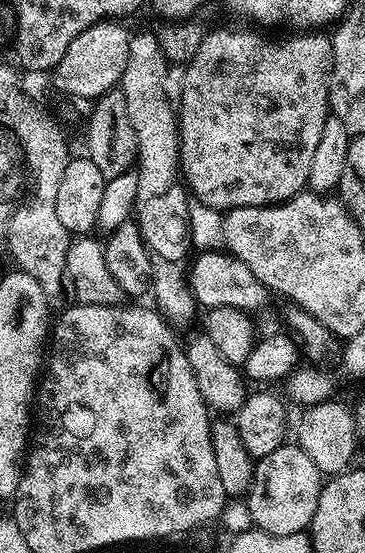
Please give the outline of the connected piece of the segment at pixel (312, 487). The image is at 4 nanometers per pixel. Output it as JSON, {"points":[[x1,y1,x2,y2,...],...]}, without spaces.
{"points":[[287,443,276,447,272,455,257,458,254,466,254,478,250,484,250,492,245,498,250,508,250,517,255,526,263,529,268,535,296,535,306,533,312,523,312,515,316,515,316,503,320,499,320,491,324,484,324,474,318,470,316,463,308,459,308,455,296,443]]}

